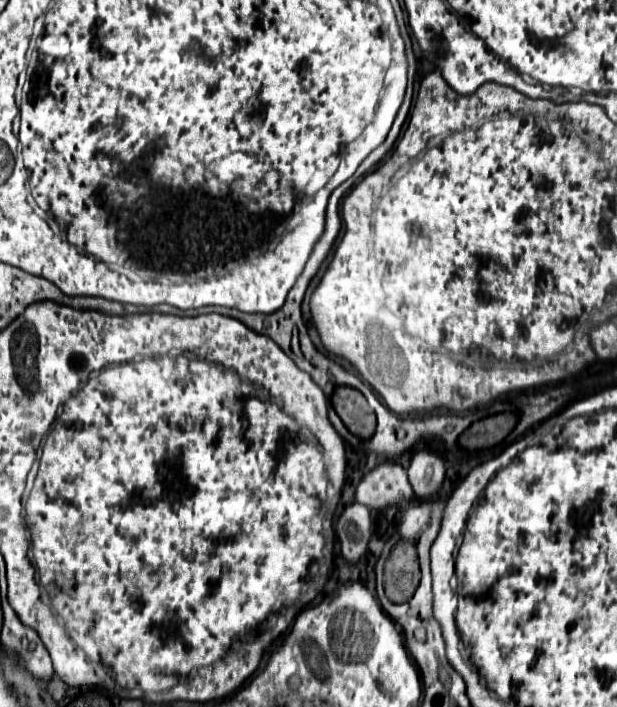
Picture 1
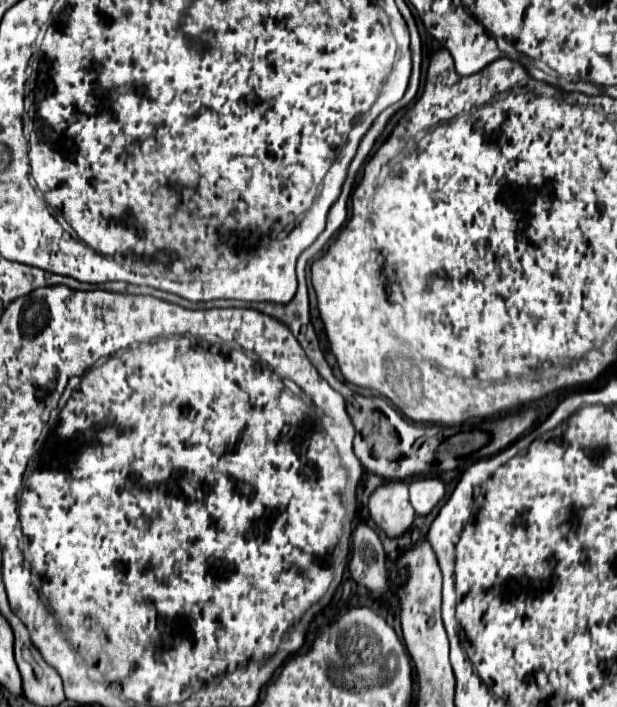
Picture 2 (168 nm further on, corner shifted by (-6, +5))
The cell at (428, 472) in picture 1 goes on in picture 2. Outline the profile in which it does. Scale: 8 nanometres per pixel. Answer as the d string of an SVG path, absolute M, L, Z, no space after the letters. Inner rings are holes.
M425 476L409 482L409 496L415 512L419 516L429 514L437 502L445 496L445 484L439 476Z

